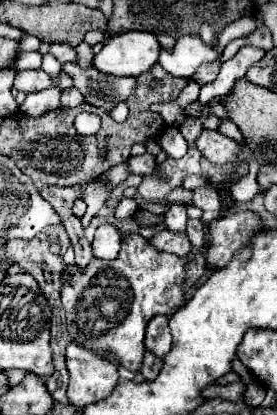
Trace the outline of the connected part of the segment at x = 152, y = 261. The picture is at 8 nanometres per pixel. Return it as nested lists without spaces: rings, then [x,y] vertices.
[[[121,232],[121,252],[115,260],[97,260],[95,256],[87,264],[87,268],[79,268],[77,264],[67,266],[63,272],[63,286],[61,286],[61,302],[65,310],[65,324],[67,332],[75,344],[117,360],[127,370],[139,370],[143,362],[143,338],[147,322],[157,314],[175,314],[181,306],[185,306],[185,280],[187,280],[187,266],[195,260],[195,254],[179,258],[175,254],[155,250],[141,234],[135,232]]]

